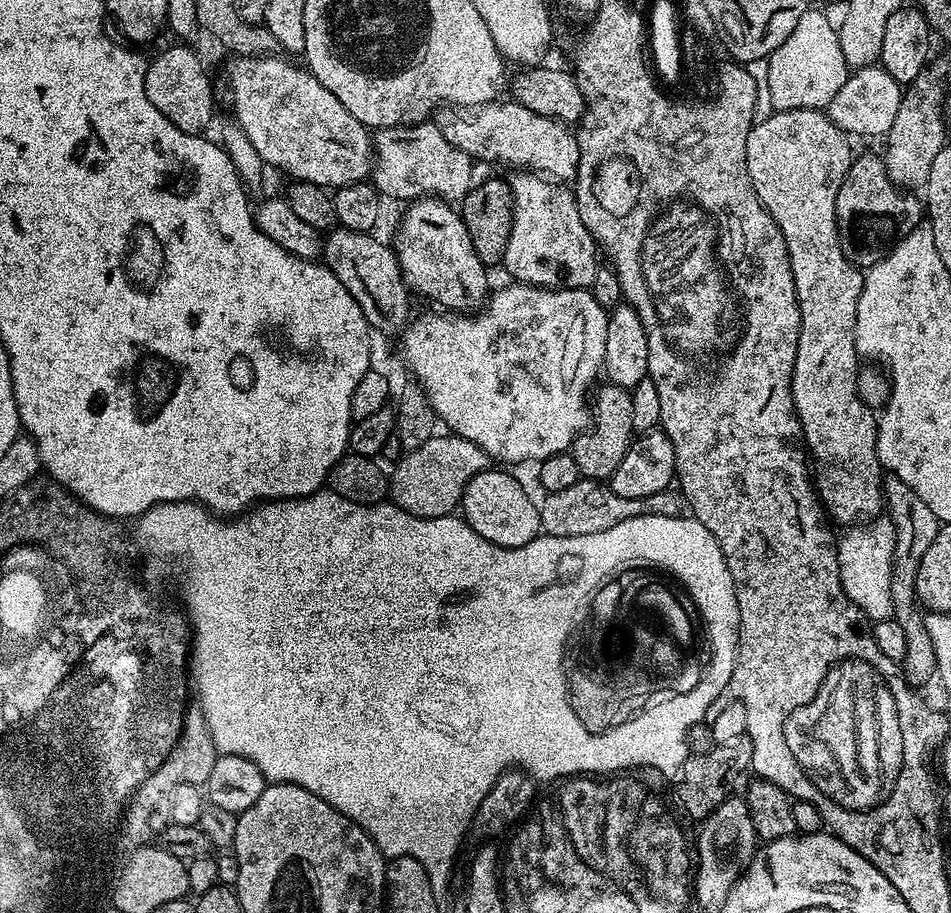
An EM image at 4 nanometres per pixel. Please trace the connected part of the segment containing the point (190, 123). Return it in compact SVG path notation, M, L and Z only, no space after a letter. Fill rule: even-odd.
M192 46L180 47L184 48L166 49L149 68L147 65L142 72L142 83L146 90L146 98L150 98L150 102L154 102L154 106L158 106L161 114L170 118L170 122L174 122L178 130L199 136L207 133L209 131L207 128L212 124L212 84L208 81L208 72L204 69L199 54L194 49L188 48Z

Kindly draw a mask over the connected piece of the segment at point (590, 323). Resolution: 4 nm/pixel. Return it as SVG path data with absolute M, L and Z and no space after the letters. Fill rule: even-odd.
M519 282L509 283L509 288L500 288L489 295L483 308L475 314L445 314L440 310L432 310L429 316L420 316L411 321L403 329L400 340L400 356L404 364L413 372L415 379L424 387L428 405L436 411L437 421L444 424L449 433L460 436L464 440L474 442L493 461L505 460L508 464L524 464L527 460L539 462L547 456L571 449L573 442L590 423L590 389L592 379L601 375L606 350L606 326L608 312L593 298L587 288L535 288L532 284Z

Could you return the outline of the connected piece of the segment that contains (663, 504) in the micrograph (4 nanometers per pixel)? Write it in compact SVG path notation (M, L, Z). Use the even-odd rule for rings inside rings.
M580 479L574 482L574 486L569 486L567 490L558 490L557 492L547 493L539 501L540 510L540 527L549 536L557 536L558 538L578 538L578 534L602 534L602 530L610 530L610 526L614 526L620 520L632 518L634 516L644 516L647 512L658 513L659 516L672 517L679 515L684 508L683 495L674 488L664 492L659 492L653 496L648 496L645 500L640 498L622 498L618 494L614 494L611 483L602 480L586 480Z

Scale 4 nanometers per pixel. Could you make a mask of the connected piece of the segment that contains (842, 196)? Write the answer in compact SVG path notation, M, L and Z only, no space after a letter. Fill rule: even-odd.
M872 152L866 153L865 156L857 155L848 167L846 178L838 190L838 202L836 203L836 225L840 231L840 245L848 261L855 264L857 268L866 270L871 264L878 263L881 256L892 249L893 244L901 236L910 234L910 230L917 228L922 223L926 208L921 197L919 200L916 196L919 195L908 190L901 190L893 184L888 177L883 159L879 155L875 156Z

